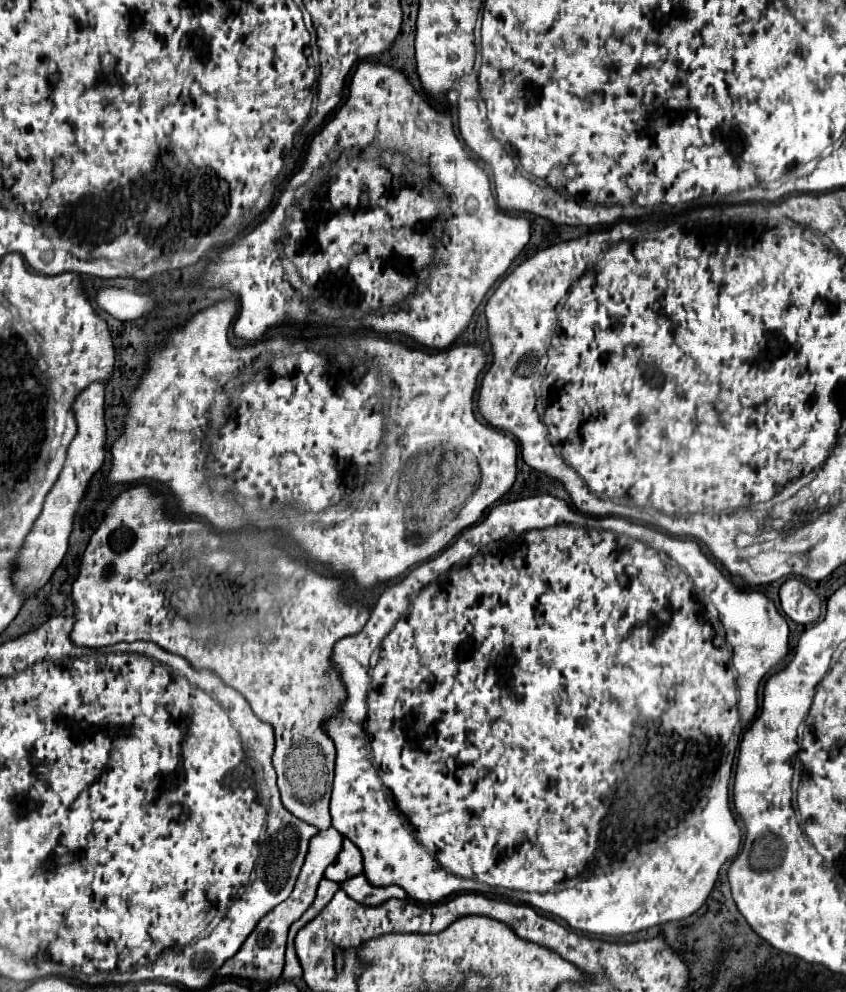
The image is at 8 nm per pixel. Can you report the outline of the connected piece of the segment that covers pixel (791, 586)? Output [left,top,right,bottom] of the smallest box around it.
[779,578,821,624]

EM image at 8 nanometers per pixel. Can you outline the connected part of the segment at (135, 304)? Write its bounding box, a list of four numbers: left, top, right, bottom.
[95,286,155,320]

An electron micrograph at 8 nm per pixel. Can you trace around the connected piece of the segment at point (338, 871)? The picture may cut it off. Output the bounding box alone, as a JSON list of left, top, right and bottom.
[325,840,363,882]

